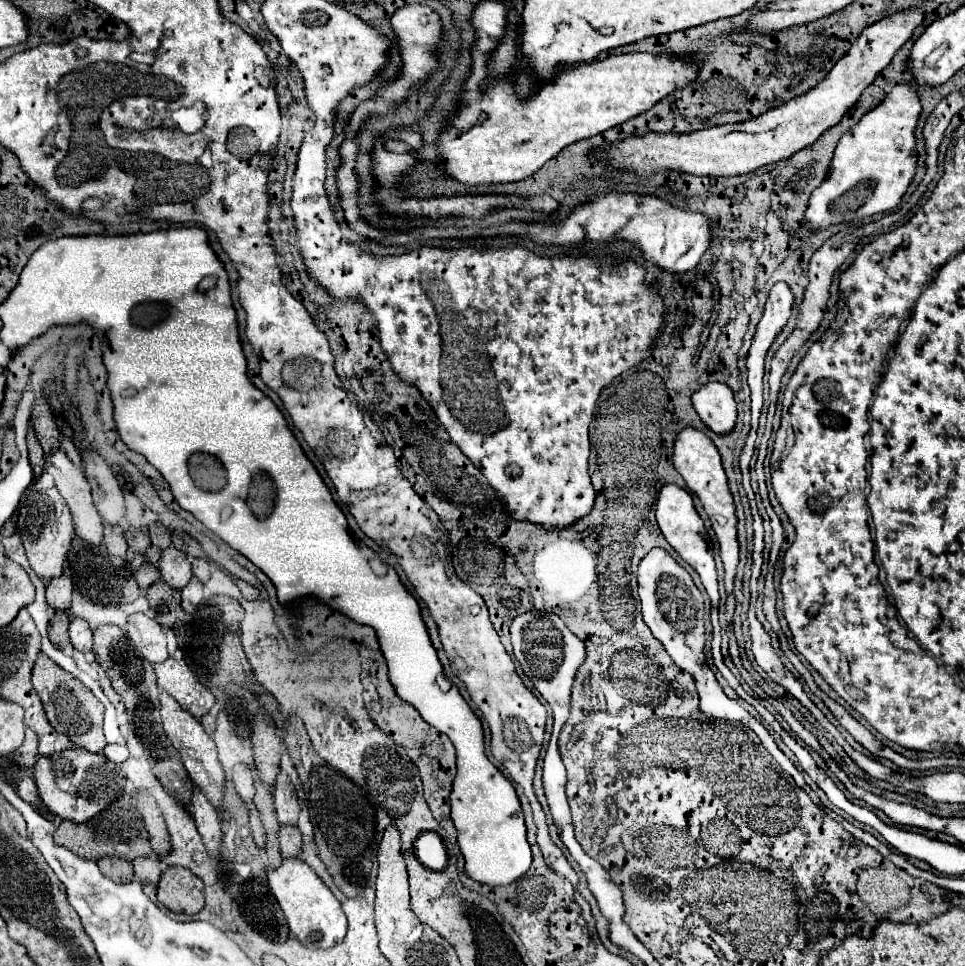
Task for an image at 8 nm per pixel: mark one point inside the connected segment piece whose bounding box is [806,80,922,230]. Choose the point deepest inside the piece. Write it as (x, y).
(874, 163)

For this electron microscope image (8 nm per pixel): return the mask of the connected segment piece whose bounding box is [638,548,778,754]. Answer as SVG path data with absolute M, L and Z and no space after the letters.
M654 548L640 562L638 596L640 596L640 604L642 604L642 620L650 628L652 636L662 642L664 650L672 656L676 666L680 666L682 670L692 674L692 678L696 680L696 688L700 694L700 710L712 718L732 720L732 722L740 722L740 724L752 728L756 732L756 736L762 740L764 748L770 754L774 754L774 748L778 748L778 744L774 742L770 732L764 728L764 724L756 716L752 716L742 704L738 704L736 700L730 700L724 694L714 672L706 664L706 656L704 656L704 642L706 642L706 636L704 636L704 630L706 630L704 628L704 598L702 598L700 590L696 588L696 584L692 582L690 574L666 550Z

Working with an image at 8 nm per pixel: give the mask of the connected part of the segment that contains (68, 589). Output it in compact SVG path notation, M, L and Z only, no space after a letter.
M58 576L46 584L46 598L54 610L68 610L72 596L72 582L68 576Z

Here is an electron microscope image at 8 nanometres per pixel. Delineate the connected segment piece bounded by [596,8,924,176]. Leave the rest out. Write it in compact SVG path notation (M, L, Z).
M906 8L868 26L852 44L850 52L834 64L824 82L814 86L804 96L798 96L796 100L772 108L758 118L752 118L742 124L706 128L686 136L650 132L648 136L626 138L618 144L612 144L608 150L598 152L596 158L616 168L628 168L642 174L680 170L696 176L738 176L754 172L766 164L790 158L794 152L810 146L816 138L820 138L824 130L832 128L842 120L842 116L856 104L860 94L892 62L894 54L904 46L904 42L912 36L914 28L922 24L922 20L922 8Z

